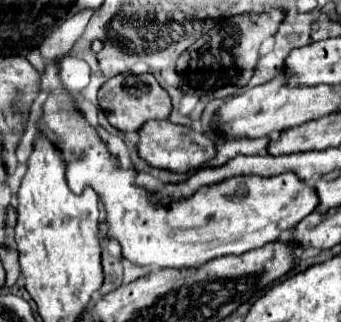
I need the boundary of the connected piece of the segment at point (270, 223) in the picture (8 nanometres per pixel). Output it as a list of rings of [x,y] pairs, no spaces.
[[[49,65],[45,73],[41,75],[41,89],[49,91],[49,99],[43,105],[43,115],[39,119],[39,133],[49,137],[65,155],[69,167],[67,167],[67,183],[73,193],[81,193],[85,187],[93,187],[103,201],[105,207],[105,223],[107,223],[107,237],[117,239],[121,243],[123,259],[131,261],[139,267],[199,267],[201,263],[207,263],[209,259],[217,259],[223,255],[243,255],[251,249],[259,249],[271,241],[277,241],[281,231],[295,227],[305,215],[315,211],[319,199],[313,187],[305,185],[295,173],[281,173],[275,177],[233,177],[217,185],[201,187],[195,195],[175,201],[169,207],[159,207],[149,203],[151,191],[145,191],[135,185],[137,171],[135,169],[123,169],[119,159],[109,153],[105,141],[99,137],[95,127],[89,125],[89,121],[77,111],[73,93],[63,85],[59,71],[55,65]]]

